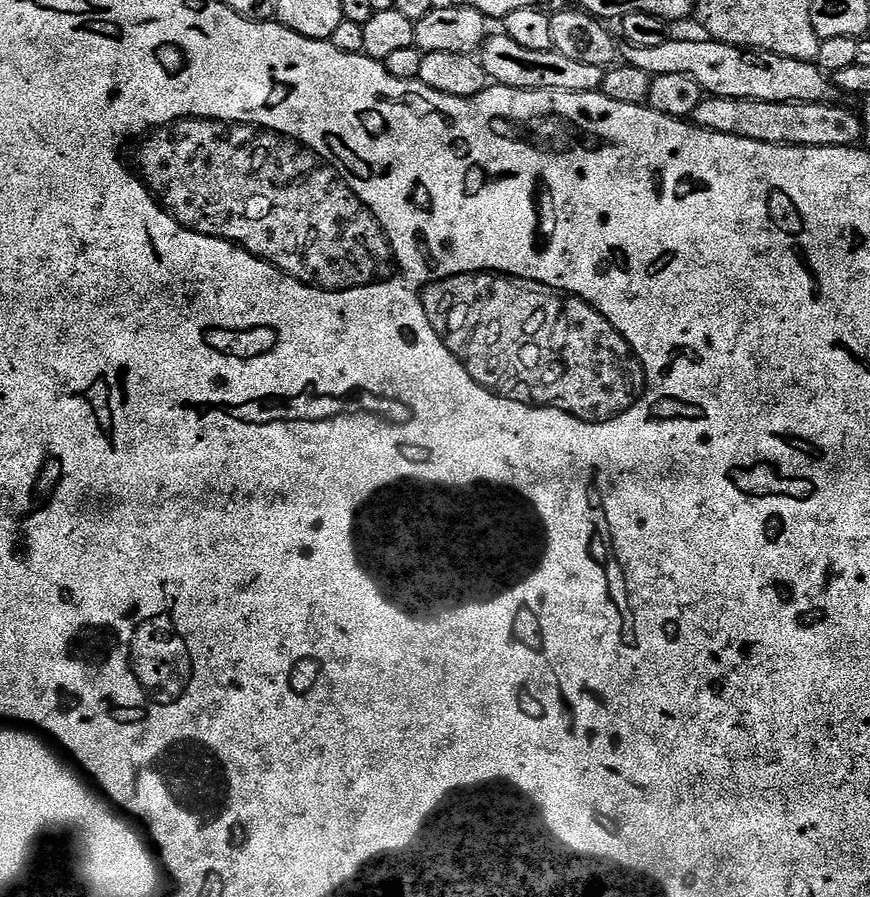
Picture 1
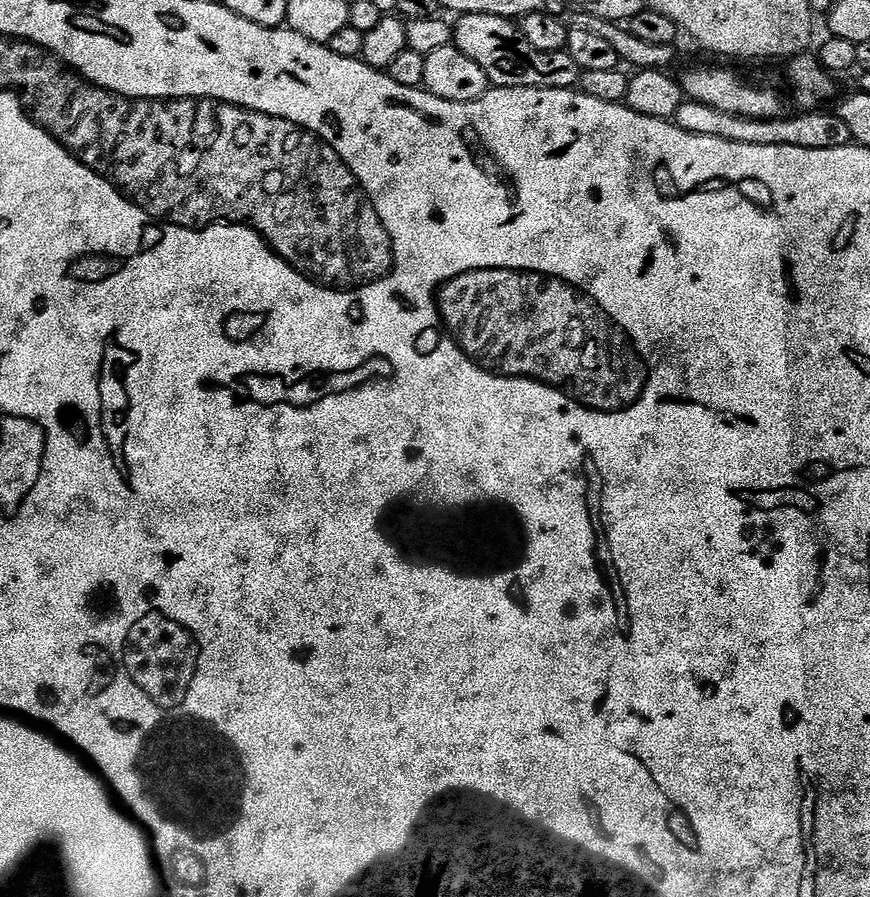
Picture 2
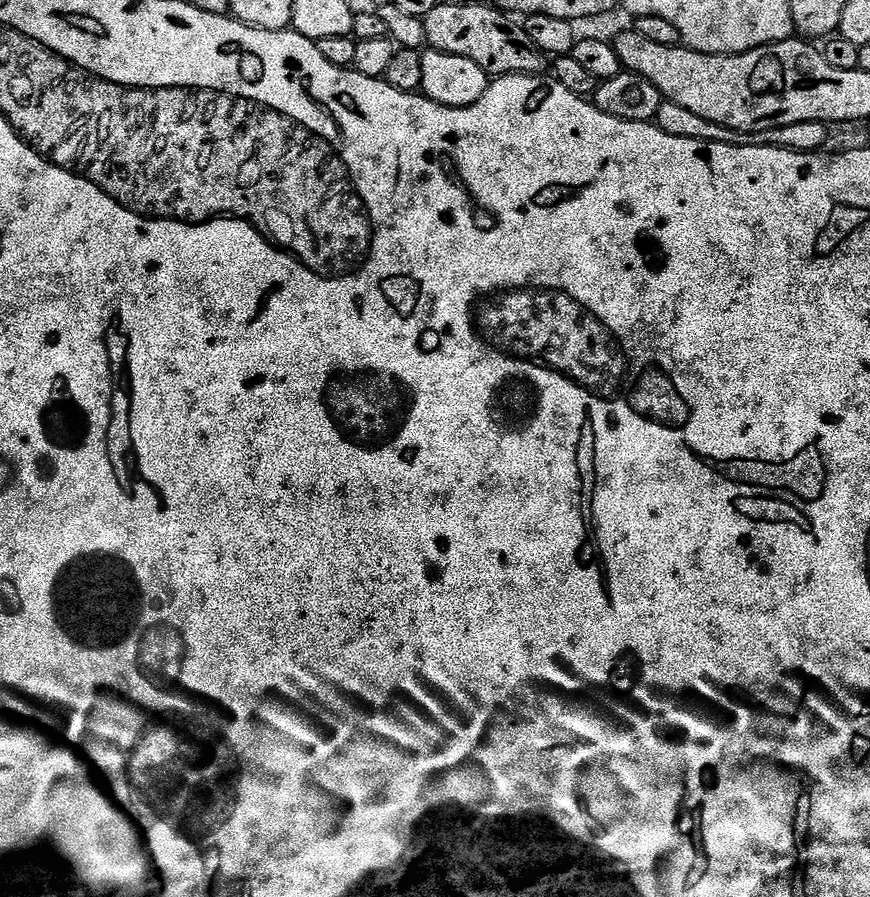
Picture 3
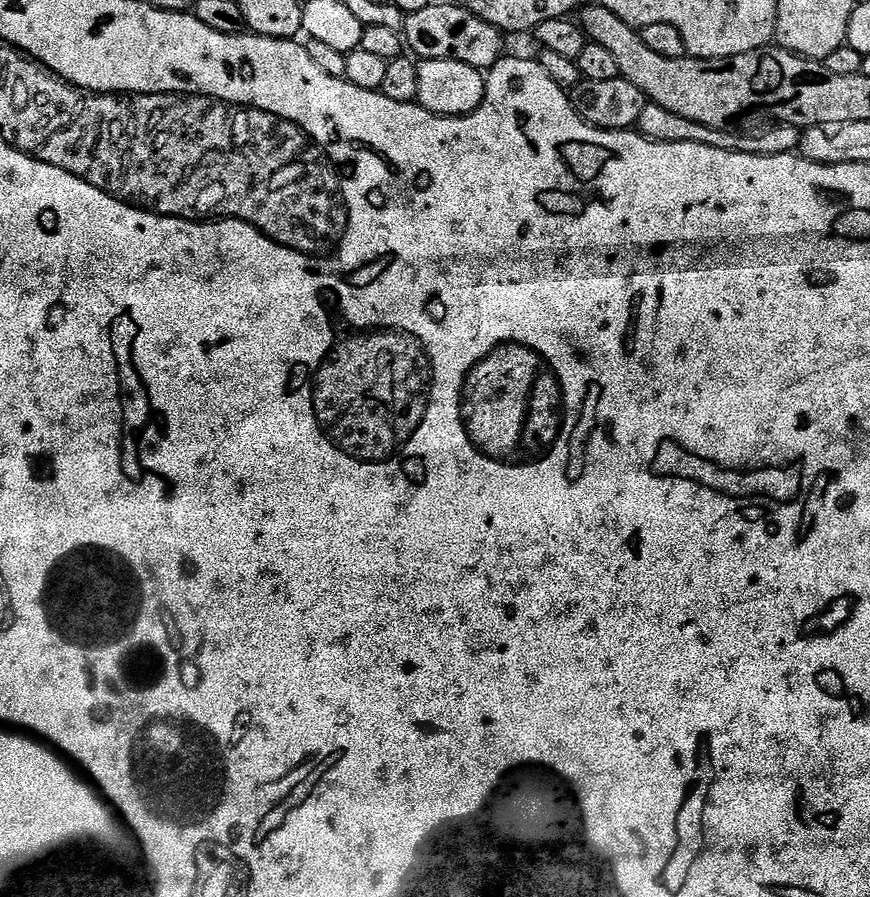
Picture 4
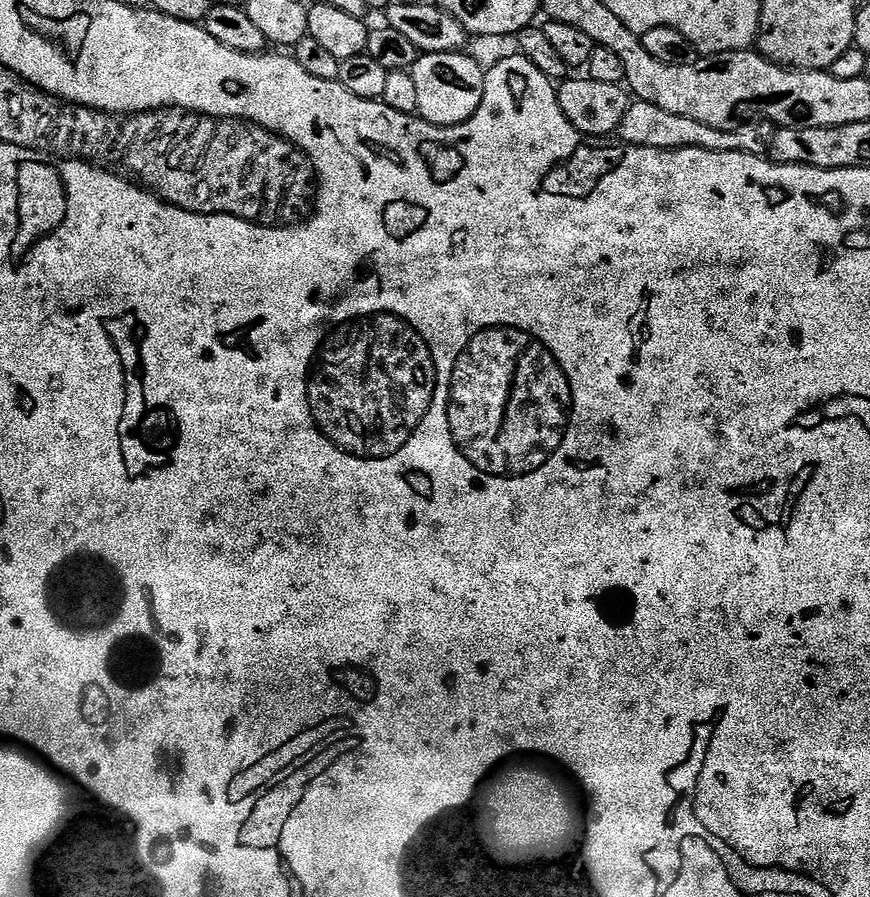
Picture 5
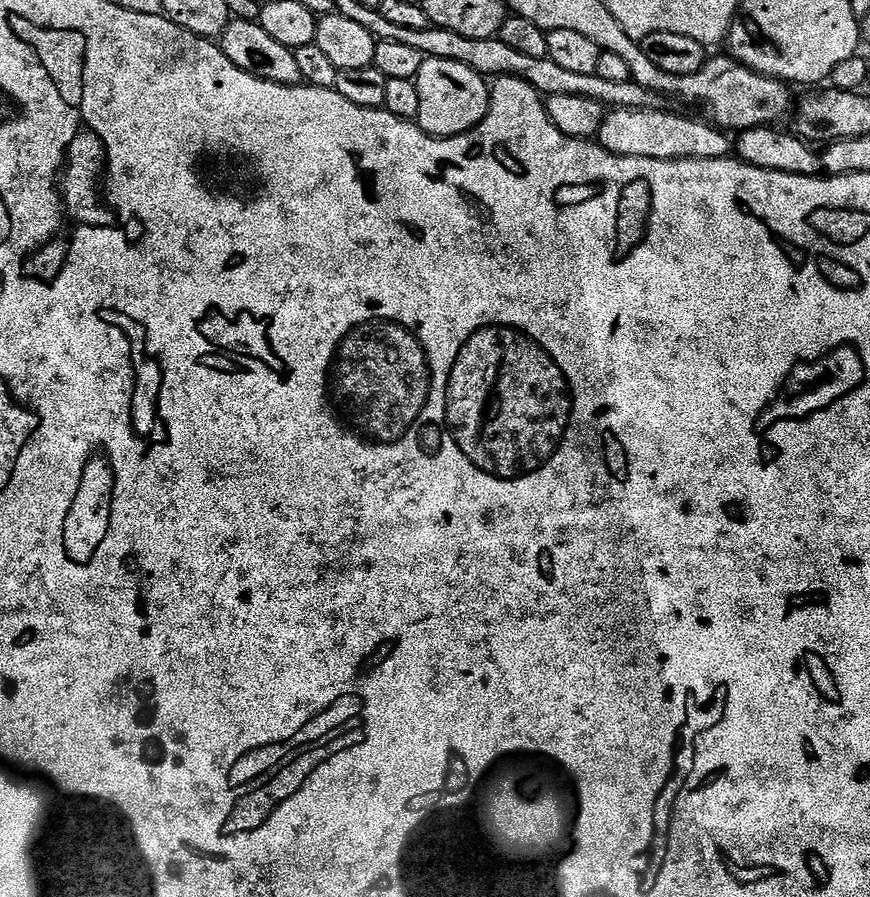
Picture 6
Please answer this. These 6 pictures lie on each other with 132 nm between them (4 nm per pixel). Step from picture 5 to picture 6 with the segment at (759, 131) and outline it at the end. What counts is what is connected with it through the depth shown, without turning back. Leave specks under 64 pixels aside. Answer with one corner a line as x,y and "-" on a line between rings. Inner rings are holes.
617,108
609,111
600,126
598,142
607,152
619,156
655,160
722,160
733,151
733,141
727,140
724,137
727,135
719,127
703,119
691,120
688,116
668,111
654,108

